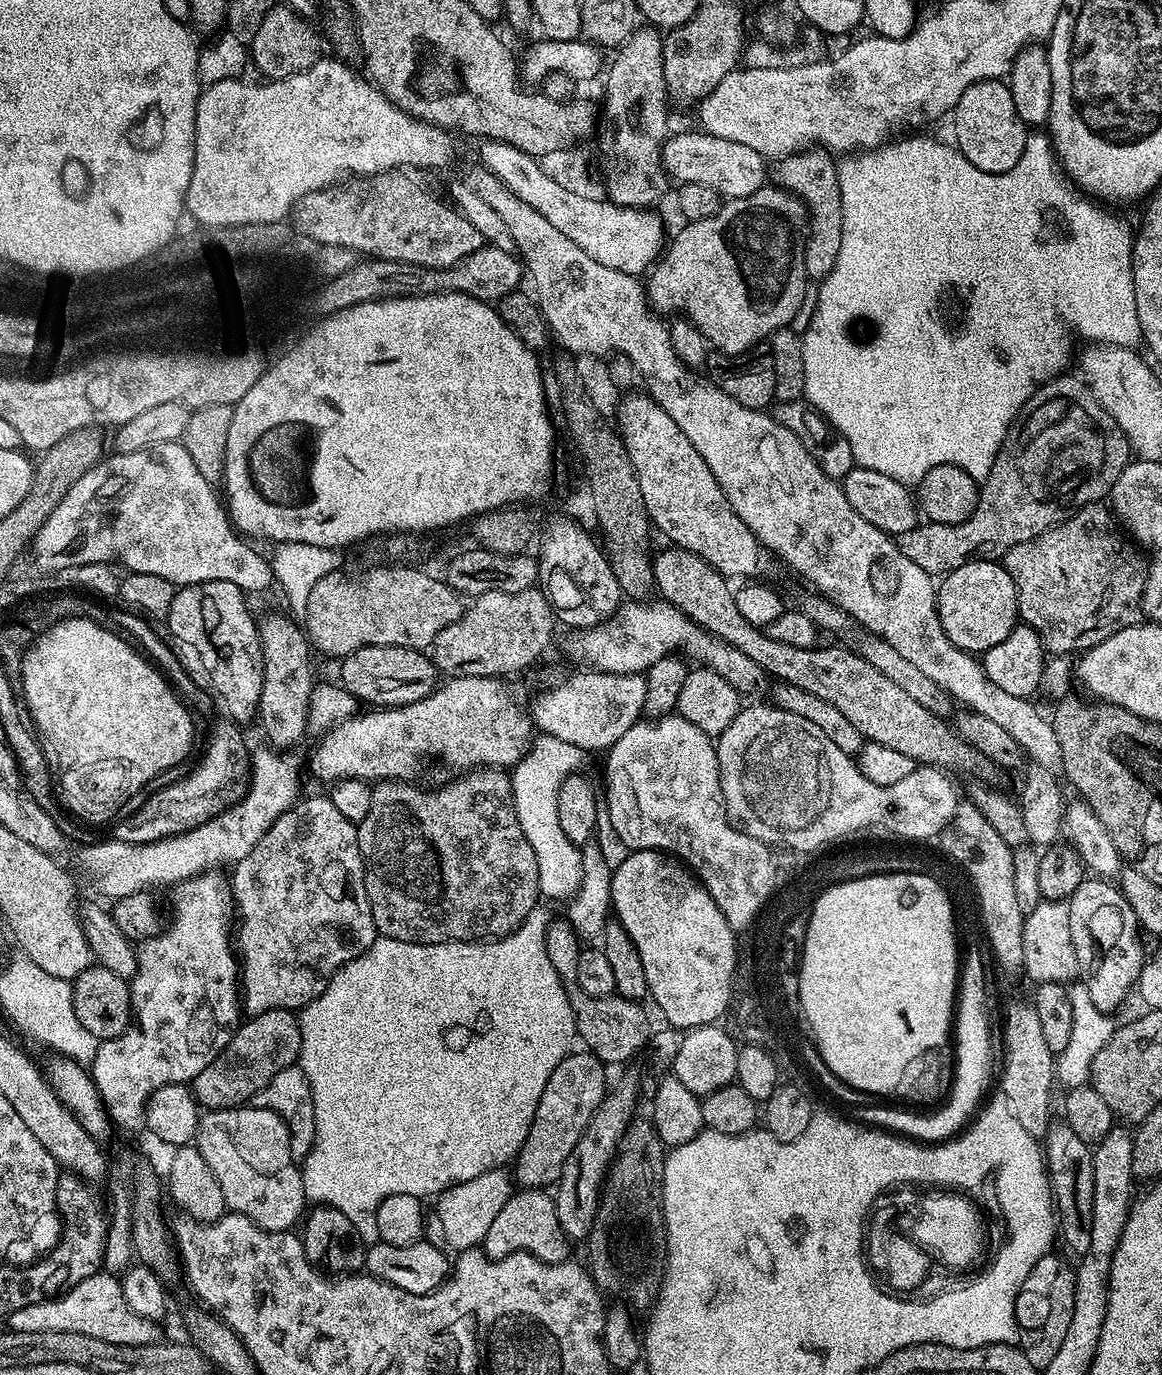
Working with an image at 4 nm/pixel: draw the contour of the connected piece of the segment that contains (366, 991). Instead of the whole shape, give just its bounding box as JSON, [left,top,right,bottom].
[298,910,578,1246]

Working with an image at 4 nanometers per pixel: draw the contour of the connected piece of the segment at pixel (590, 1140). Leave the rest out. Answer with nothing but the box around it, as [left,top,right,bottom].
[554,1084,638,1242]

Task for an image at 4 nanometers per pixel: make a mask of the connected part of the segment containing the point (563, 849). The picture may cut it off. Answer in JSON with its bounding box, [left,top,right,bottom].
[510,735,582,901]

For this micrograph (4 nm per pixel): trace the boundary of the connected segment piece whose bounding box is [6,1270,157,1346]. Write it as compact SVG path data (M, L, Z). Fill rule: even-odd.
M103 1270L78 1282L78 1286L53 1296L51 1300L14 1310L6 1317L6 1324L14 1332L74 1330L78 1334L90 1334L90 1338L102 1338L102 1342L118 1342L118 1346L142 1346L157 1339L157 1325L134 1314L130 1306L126 1306L126 1298L122 1298L120 1280Z

